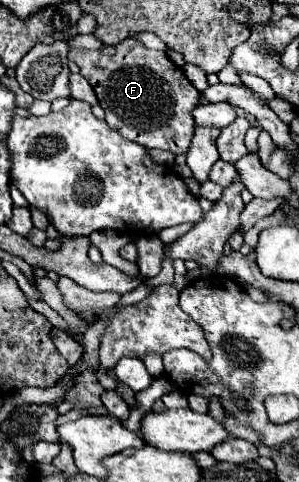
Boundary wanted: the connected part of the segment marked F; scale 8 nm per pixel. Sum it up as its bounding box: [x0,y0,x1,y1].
[69,38,199,152]

